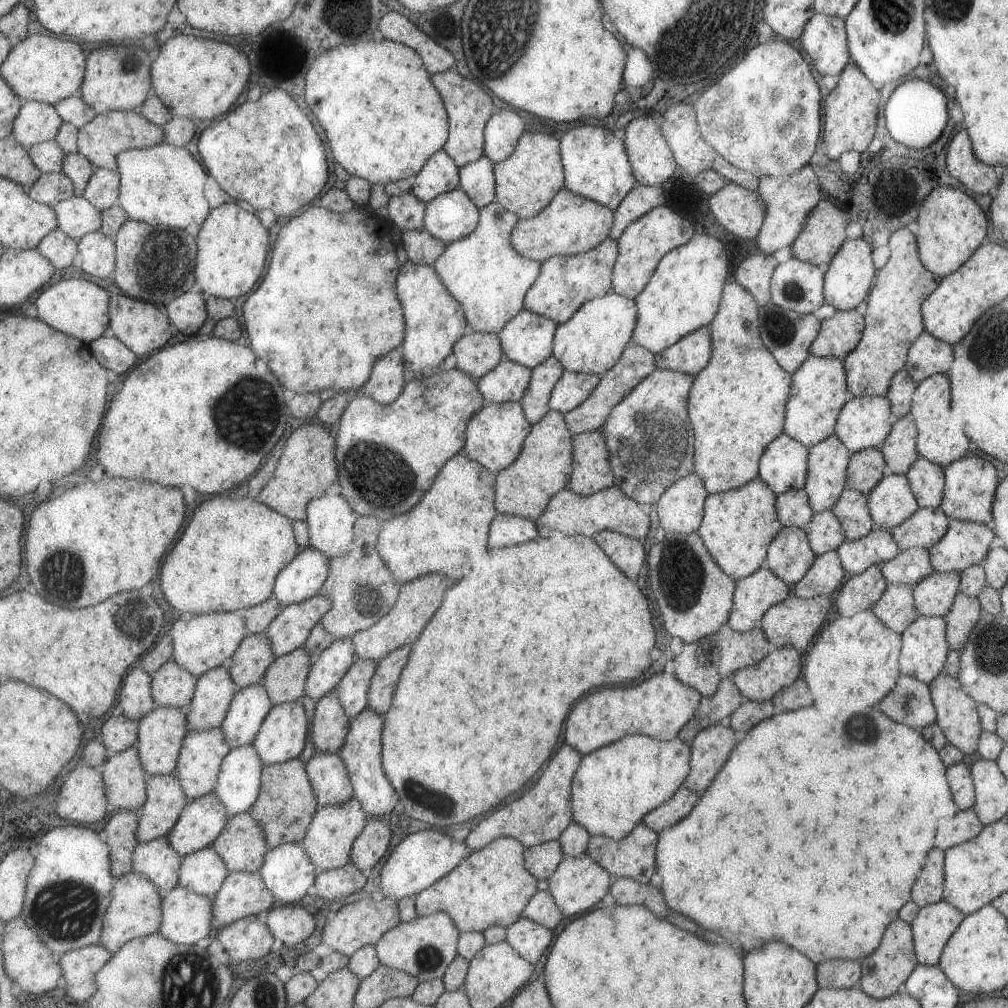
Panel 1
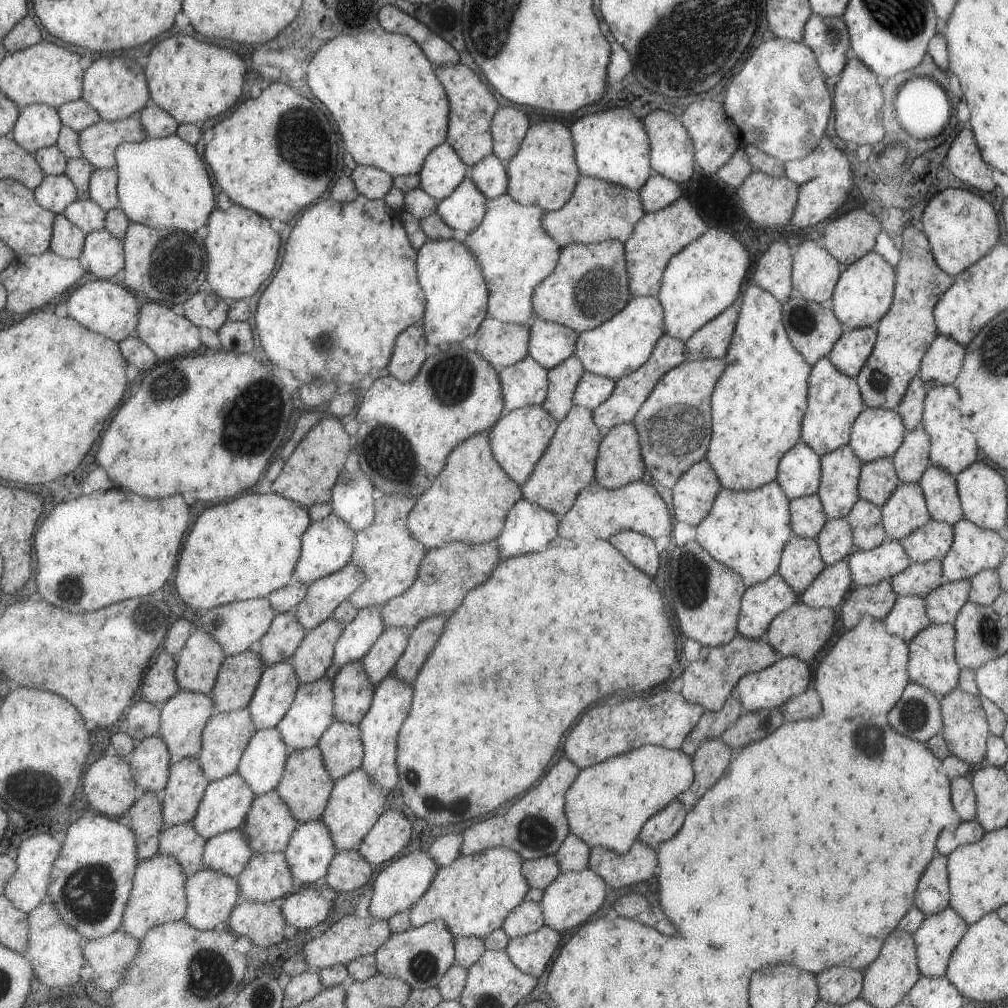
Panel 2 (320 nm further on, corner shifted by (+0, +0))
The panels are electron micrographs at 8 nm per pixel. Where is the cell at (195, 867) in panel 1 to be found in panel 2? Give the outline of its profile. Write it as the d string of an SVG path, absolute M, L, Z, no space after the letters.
M233 829L208 840L204 868L212 868L237 879L255 855L246 833L242 829Z

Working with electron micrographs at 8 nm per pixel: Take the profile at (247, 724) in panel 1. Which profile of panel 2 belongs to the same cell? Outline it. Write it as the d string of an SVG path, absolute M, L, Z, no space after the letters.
M291 660L266 667L249 706L259 729L278 726L295 702L300 686Z

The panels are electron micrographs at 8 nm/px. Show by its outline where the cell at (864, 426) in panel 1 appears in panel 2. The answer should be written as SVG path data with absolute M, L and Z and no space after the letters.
M866 407L853 421L848 447L862 462L891 458L905 434L895 410Z

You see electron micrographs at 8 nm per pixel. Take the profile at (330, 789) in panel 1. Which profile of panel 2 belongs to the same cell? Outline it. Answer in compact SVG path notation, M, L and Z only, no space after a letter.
M335 721L323 734L319 746L335 780L363 766L366 748L360 723Z

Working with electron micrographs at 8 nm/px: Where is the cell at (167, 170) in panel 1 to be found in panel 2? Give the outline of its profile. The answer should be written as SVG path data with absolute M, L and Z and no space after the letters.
M179 135L160 139L148 138L142 143L123 143L116 152L120 179L118 193L121 208L133 223L156 229L174 228L197 232L207 227L215 210L215 187L201 154L195 145Z

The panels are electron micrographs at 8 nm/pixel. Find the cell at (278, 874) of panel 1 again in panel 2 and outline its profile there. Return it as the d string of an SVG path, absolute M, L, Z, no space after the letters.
M323 818L297 827L285 854L299 886L326 880L339 848Z

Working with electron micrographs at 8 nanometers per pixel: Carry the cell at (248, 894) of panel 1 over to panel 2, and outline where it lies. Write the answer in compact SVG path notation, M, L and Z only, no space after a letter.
M283 851L256 854L237 879L243 900L251 902L277 900L299 888Z

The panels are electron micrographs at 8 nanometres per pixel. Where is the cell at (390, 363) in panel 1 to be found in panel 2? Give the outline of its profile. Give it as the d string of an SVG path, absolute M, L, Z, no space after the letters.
M422 324L410 326L403 331L396 340L392 361L387 367L389 374L404 383L412 381L428 359L427 343L426 330Z

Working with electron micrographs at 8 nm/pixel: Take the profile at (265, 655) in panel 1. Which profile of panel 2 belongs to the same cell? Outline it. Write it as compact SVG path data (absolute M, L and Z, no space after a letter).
M294 610L279 613L269 632L260 640L260 652L268 665L291 660L306 638L306 628Z

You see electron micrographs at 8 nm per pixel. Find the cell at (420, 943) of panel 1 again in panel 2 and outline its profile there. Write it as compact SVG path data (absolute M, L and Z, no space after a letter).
M443 919L394 934L374 954L378 972L392 979L406 980L413 989L425 990L439 987L443 977L456 964L456 939L457 937Z

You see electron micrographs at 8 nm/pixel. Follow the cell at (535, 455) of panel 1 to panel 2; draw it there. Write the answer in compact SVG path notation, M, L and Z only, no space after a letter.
M573 405L557 423L549 446L531 471L530 478L522 484L522 498L562 517L571 508L577 493L594 479L598 446L603 435L604 432L594 423L592 411Z

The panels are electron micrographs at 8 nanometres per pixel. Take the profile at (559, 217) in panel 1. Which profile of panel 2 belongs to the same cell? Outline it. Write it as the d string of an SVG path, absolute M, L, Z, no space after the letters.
M579 175L569 200L560 209L543 214L542 227L561 249L571 243L600 243L609 239L624 243L631 238L635 223L644 214L637 189Z

